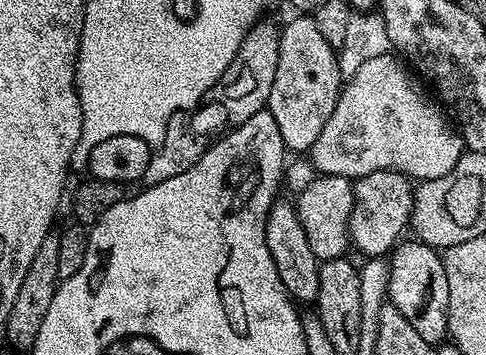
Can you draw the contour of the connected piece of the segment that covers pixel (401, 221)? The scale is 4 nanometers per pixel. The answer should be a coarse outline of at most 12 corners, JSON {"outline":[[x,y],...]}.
{"outline":[[396,169],[354,182],[347,232],[386,258],[411,224],[412,178]]}

